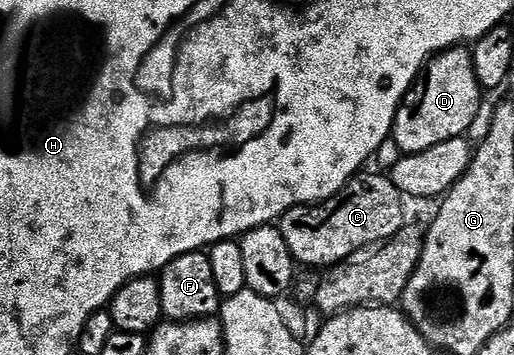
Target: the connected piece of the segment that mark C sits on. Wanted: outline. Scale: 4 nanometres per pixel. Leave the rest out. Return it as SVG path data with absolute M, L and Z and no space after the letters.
M359 173L346 182L346 188L330 199L321 203L312 203L301 207L293 207L280 220L282 236L288 241L288 249L294 254L295 260L306 267L322 267L331 269L353 260L357 251L365 252L371 245L381 245L390 239L407 222L404 196L394 184L393 178L386 173L366 175Z

